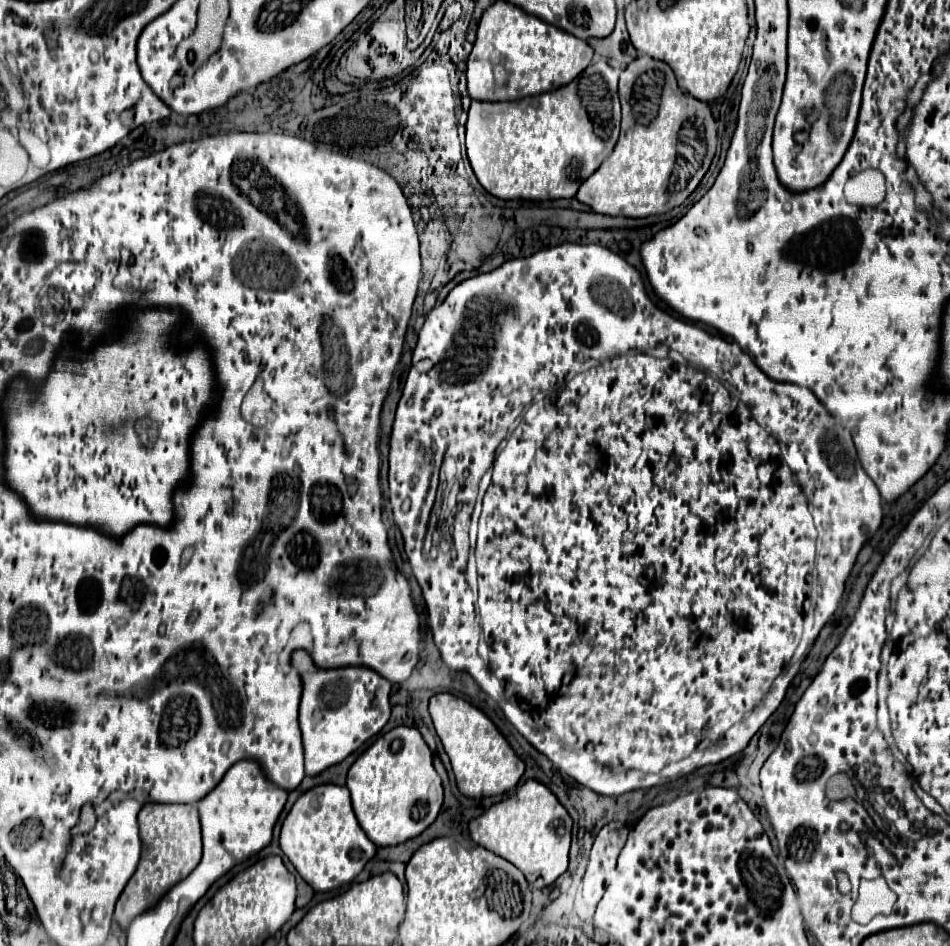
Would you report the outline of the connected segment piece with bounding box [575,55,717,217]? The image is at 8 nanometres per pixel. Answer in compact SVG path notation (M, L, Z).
M639 55L631 61L619 79L619 99L623 107L621 135L611 157L579 187L577 199L589 205L595 213L623 215L623 217L649 217L667 213L681 205L699 185L707 173L717 147L717 125L707 103L685 95L675 81L671 67L663 61Z

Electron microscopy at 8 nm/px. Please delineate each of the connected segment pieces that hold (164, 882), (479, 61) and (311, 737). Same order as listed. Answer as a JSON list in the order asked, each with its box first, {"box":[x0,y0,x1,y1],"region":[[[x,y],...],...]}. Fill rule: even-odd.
[{"box":[113,803,201,929],"region":[[[145,803],[139,811],[139,831],[141,831],[141,861],[137,871],[123,889],[113,919],[121,929],[127,929],[129,923],[153,909],[159,899],[181,879],[185,879],[201,861],[201,827],[195,805],[161,805]]]},{"box":[467,1,593,101],"region":[[[495,1],[485,9],[477,27],[476,40],[467,61],[467,89],[471,99],[479,101],[517,101],[527,95],[553,91],[565,83],[571,83],[591,63],[591,57],[593,49],[587,41],[525,13],[509,1]]]},{"box":[291,649,391,777],"region":[[[303,649],[291,655],[291,665],[303,681],[299,727],[303,733],[305,775],[315,777],[331,765],[341,763],[349,753],[359,749],[385,727],[391,715],[391,683],[369,667],[321,669]]]}]

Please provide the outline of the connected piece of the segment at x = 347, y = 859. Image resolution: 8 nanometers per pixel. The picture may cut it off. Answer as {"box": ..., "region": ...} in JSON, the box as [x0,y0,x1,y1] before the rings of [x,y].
{"box":[279,783,377,891],"region":[[[331,783],[317,785],[295,801],[293,809],[283,821],[279,843],[297,873],[315,891],[333,891],[349,885],[377,853],[377,847],[355,819],[349,789]]]}

